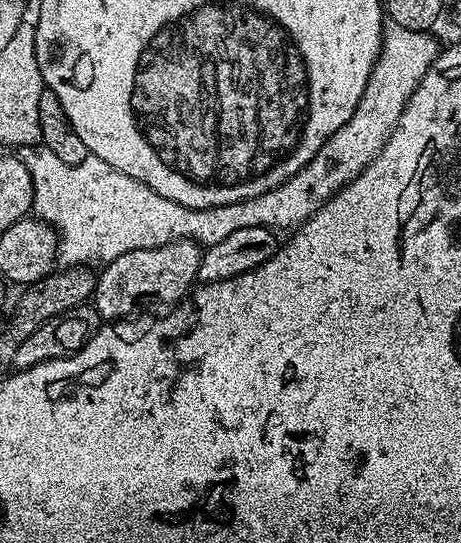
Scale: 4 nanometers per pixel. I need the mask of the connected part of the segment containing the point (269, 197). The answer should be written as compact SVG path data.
M388 22L384 26L383 50L370 73L365 95L348 123L326 140L304 169L276 189L221 207L190 209L181 207L181 203L173 203L173 199L165 199L165 195L157 195L157 191L145 183L109 167L109 163L96 157L89 155L81 163L70 165L61 163L47 145L20 145L18 159L25 163L33 179L31 208L34 216L55 230L57 257L67 267L95 267L117 259L127 251L161 247L183 238L206 247L221 243L221 239L245 227L294 230L309 220L324 201L344 189L380 153L399 122L405 103L441 52L441 45L433 36L426 30L411 31Z

